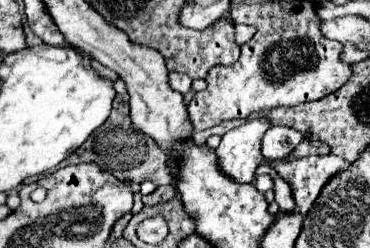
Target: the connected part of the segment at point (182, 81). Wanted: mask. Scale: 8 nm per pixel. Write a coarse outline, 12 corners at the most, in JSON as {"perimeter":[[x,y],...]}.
{"perimeter":[[169,73],[169,83],[183,95],[191,89],[191,79]]}

